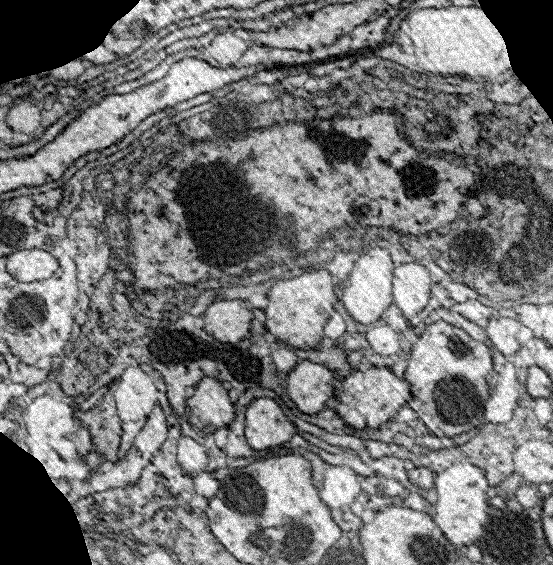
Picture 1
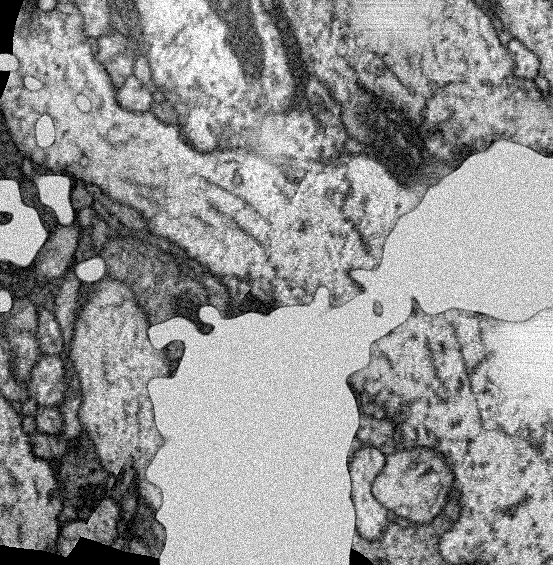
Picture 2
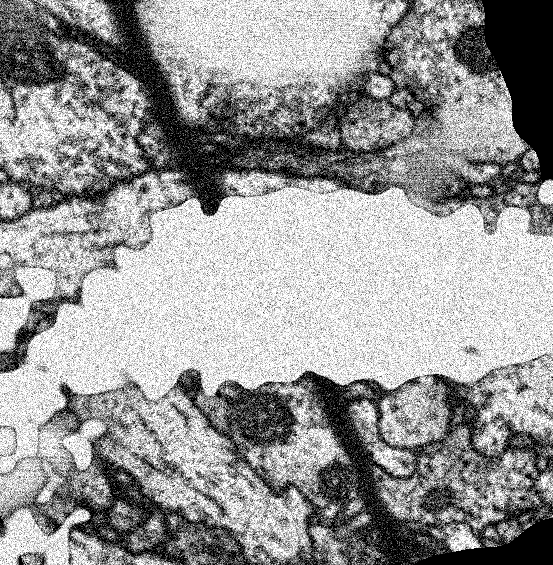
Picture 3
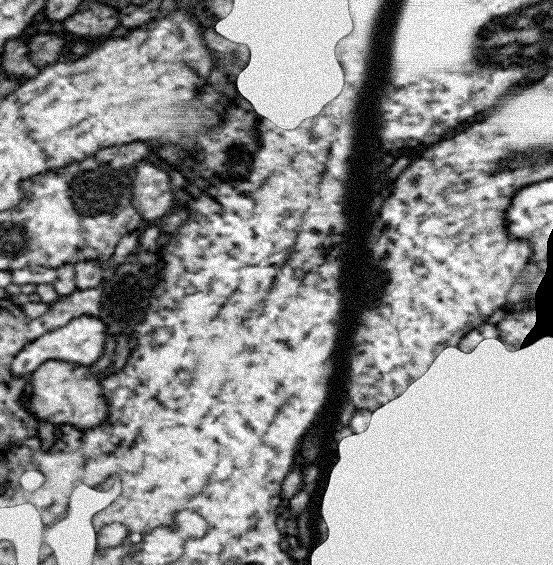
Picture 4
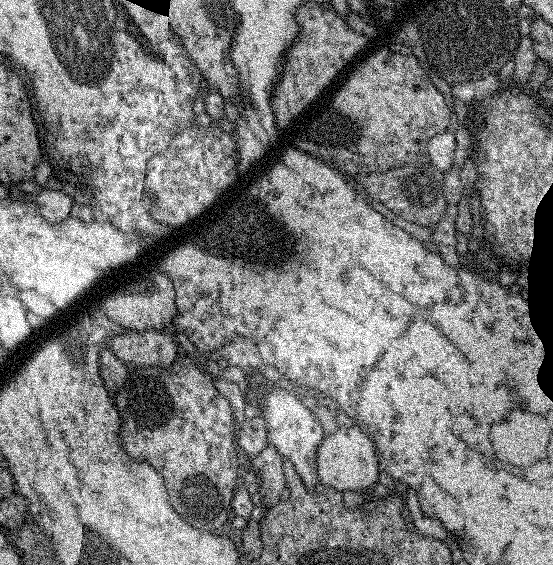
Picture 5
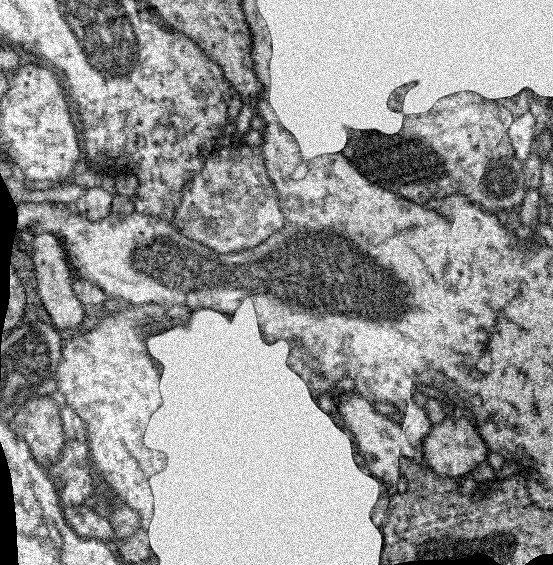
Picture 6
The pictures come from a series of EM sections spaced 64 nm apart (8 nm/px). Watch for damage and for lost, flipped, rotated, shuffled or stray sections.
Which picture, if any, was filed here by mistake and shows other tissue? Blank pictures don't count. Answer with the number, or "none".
1

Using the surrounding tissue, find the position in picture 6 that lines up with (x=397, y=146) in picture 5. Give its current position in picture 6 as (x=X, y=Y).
(x=467, y=167)

